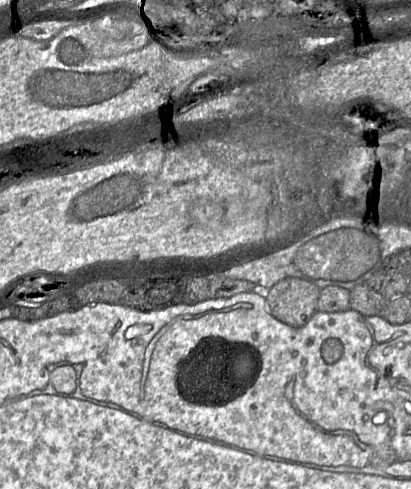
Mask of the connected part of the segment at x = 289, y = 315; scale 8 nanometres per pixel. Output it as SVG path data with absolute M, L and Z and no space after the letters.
M286 277L269 289L266 301L275 318L293 328L301 328L318 311L320 290L308 280Z

